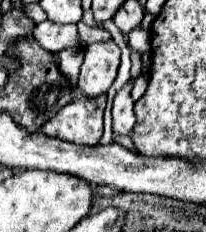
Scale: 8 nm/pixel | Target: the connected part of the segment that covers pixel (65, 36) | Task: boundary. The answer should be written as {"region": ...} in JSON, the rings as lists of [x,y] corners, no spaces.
{"region":[[[45,20],[35,26],[33,36],[49,52],[79,46],[79,34],[75,24],[53,24],[51,20]]]}

